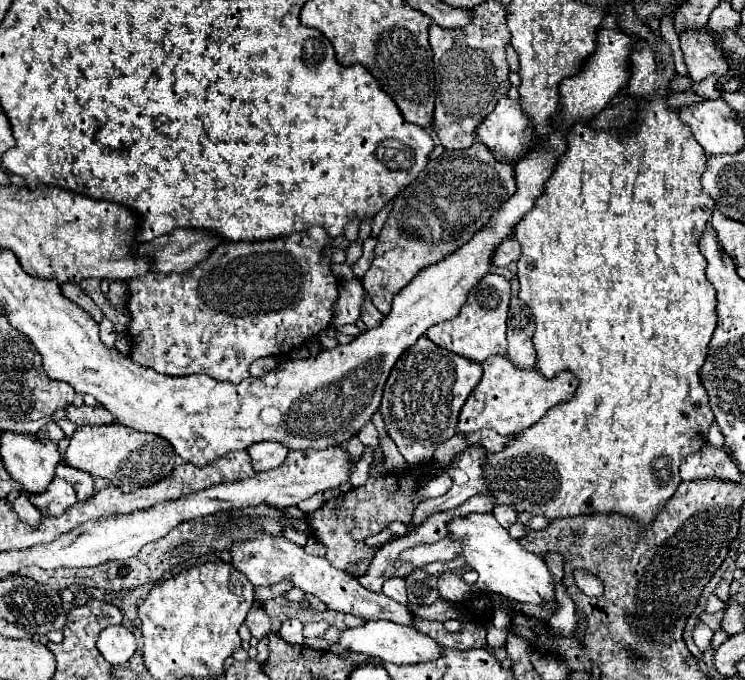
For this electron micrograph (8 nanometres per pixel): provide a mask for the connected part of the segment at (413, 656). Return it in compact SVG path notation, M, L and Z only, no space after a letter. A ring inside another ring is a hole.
M370 620L358 628L342 630L340 640L332 644L330 650L336 654L364 654L364 656L380 658L382 662L392 662L392 664L418 664L418 662L428 662L440 656L440 646L430 636L410 626L400 626L388 620Z

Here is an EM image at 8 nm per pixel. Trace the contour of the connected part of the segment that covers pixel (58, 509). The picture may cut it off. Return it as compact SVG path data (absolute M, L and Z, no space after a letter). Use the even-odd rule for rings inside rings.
M54 480L44 494L30 496L30 502L40 510L46 508L52 516L58 516L66 508L76 504L76 492L66 480Z

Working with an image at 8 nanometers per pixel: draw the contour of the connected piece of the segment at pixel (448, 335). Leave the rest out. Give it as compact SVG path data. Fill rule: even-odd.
M486 274L468 294L460 314L448 322L428 328L426 336L440 348L482 362L488 356L506 356L506 318L510 304L510 282L498 274Z

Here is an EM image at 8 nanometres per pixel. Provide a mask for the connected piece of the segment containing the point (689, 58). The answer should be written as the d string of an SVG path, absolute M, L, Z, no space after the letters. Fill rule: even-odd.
M706 28L698 32L684 32L680 36L680 48L684 52L688 74L694 82L700 82L708 76L720 78L728 74L728 64L714 46L712 32Z

